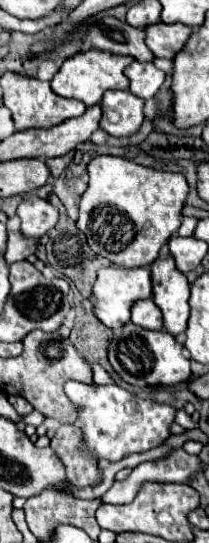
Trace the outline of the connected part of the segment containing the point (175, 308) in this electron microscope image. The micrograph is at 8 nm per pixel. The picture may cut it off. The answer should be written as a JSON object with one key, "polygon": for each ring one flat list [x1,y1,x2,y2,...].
{"polygon":[[170,255,164,261,154,261,150,265,150,275,154,285,152,299,162,311,164,329,174,337,182,337,190,311,190,285,186,281,186,275,176,269]]}

